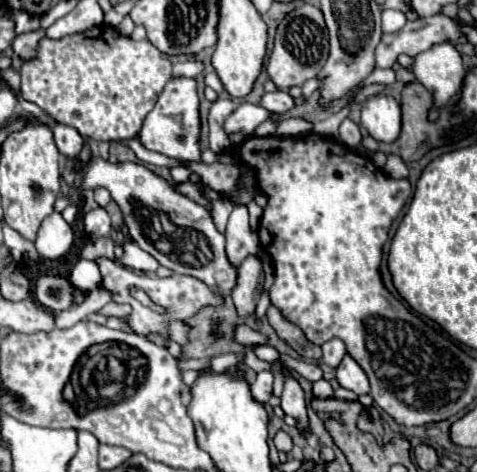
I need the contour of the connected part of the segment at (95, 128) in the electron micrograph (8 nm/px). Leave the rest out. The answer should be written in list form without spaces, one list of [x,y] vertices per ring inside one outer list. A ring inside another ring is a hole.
[[[94,27],[88,33],[76,33],[58,41],[42,39],[38,57],[24,61],[20,75],[24,99],[34,101],[58,123],[78,129],[84,137],[98,141],[120,141],[138,135],[144,117],[154,107],[164,85],[170,81],[172,63],[154,45],[150,45],[148,39],[132,41],[128,37],[118,37],[116,31],[112,35],[110,27]]]

